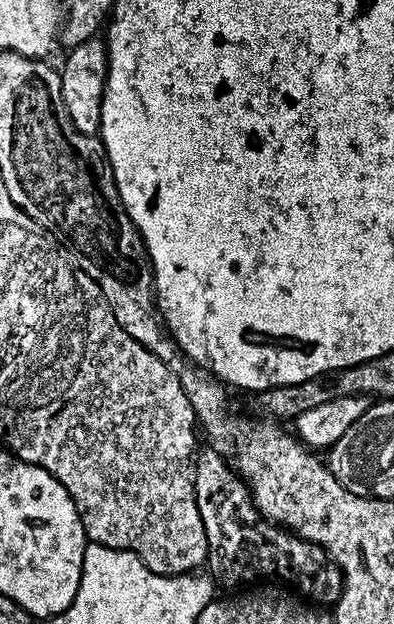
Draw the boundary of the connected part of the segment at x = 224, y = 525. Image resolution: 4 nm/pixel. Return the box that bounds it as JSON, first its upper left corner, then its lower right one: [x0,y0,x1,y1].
[193,448,343,607]

